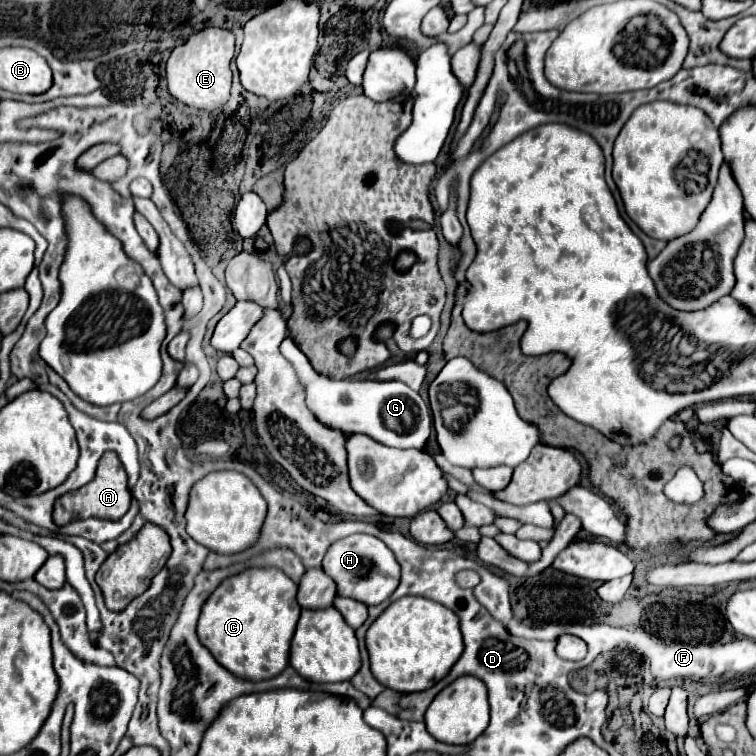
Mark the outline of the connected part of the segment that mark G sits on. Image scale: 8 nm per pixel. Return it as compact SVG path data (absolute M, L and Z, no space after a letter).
M287 336L281 342L281 354L293 364L299 382L305 388L305 402L313 416L327 428L349 434L365 434L391 448L425 448L431 434L431 408L417 390L399 380L335 380L313 370L307 356Z

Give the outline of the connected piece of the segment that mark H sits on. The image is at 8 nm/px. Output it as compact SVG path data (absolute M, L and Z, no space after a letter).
M353 534L343 540L333 542L323 558L323 570L337 584L337 594L343 598L353 598L367 606L385 602L393 590L399 586L399 562L393 552L375 536Z

